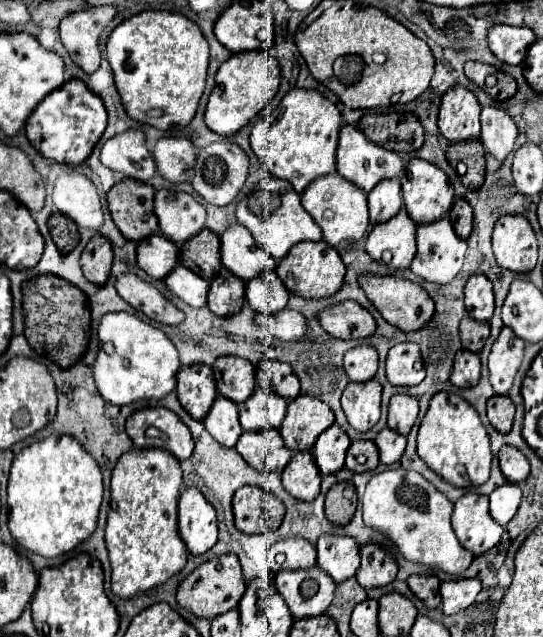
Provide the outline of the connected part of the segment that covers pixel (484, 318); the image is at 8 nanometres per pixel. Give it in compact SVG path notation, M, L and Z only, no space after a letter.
M482 274L470 276L464 288L464 296L466 296L466 310L470 318L474 318L476 322L488 322L492 318L494 292L492 292L492 282L486 276Z

